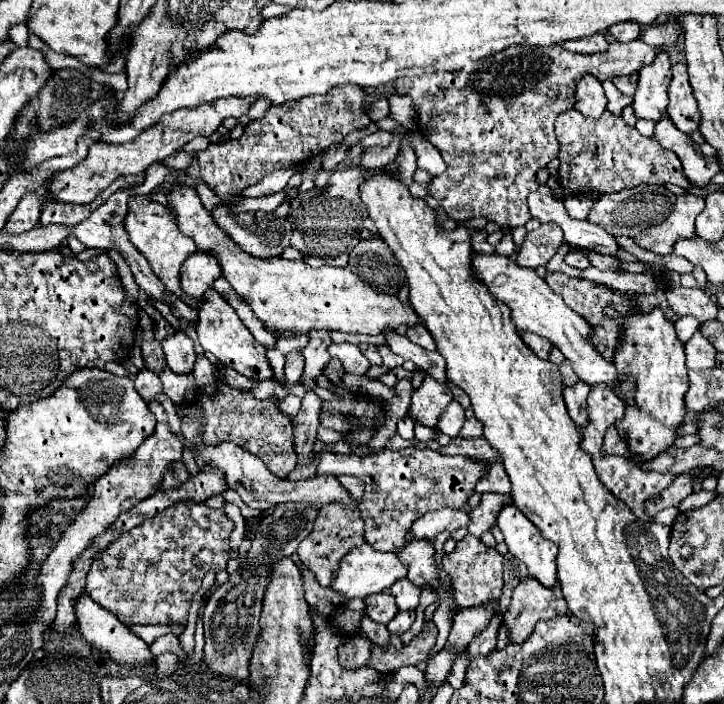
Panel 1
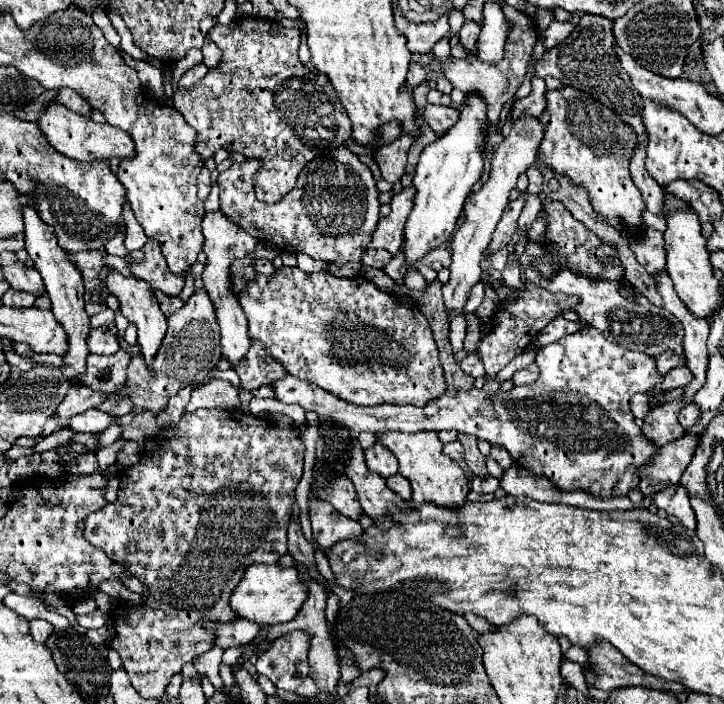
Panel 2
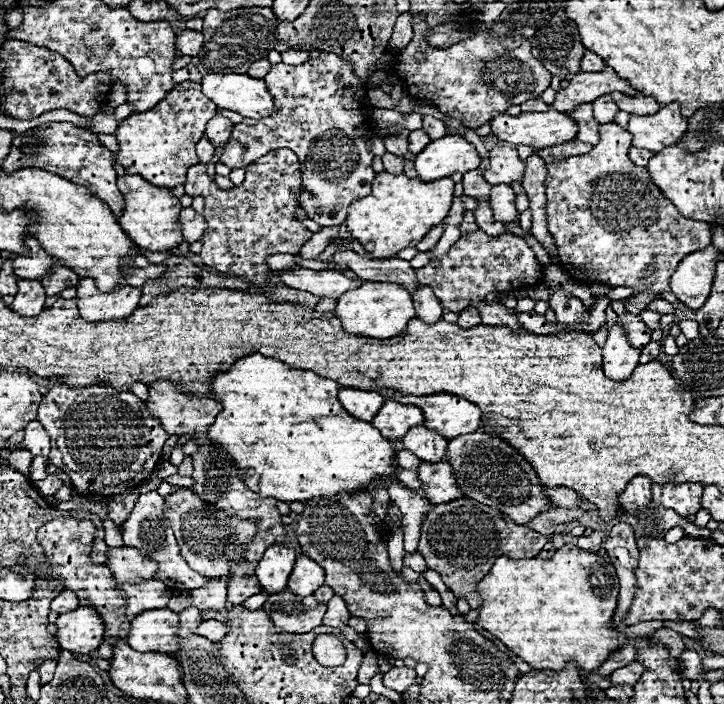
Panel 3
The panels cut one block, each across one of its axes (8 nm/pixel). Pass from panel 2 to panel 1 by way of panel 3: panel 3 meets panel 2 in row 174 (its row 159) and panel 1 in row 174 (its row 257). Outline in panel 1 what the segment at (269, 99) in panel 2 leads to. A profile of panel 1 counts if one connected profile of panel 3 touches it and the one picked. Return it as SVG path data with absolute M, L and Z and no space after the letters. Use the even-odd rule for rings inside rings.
M342 84L326 96L310 96L304 100L292 100L288 104L270 106L260 120L252 120L238 144L232 140L210 144L204 152L196 154L202 180L214 190L214 194L228 206L236 206L244 200L242 190L258 184L266 174L282 168L294 168L304 160L310 160L334 144L340 144L344 136L354 130L364 130L370 124L368 94L360 86Z

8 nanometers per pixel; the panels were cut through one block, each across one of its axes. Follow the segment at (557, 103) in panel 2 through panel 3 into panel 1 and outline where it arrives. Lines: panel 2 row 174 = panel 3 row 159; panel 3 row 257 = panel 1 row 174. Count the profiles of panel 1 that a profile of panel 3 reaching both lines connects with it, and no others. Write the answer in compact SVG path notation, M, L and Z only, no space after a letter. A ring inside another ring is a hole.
M576 110L562 112L556 118L556 138L560 142L560 184L570 194L612 194L640 184L676 184L700 196L708 194L708 188L696 188L684 176L682 162L674 152L664 150L654 138L642 136L634 126L628 126L622 116L614 116L608 110L598 120L586 118Z

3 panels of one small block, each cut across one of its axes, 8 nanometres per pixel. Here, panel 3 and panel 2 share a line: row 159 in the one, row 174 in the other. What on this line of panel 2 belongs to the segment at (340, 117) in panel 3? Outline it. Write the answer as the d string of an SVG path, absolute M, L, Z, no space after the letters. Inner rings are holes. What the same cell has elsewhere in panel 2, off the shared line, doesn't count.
M336 148L334 160L316 158L312 162L314 164L302 168L292 192L276 204L264 204L254 194L260 160L246 158L240 164L232 164L218 176L220 210L250 236L260 242L270 242L284 252L308 254L326 262L360 262L360 256L380 220L380 192L376 180L370 168L348 148Z

